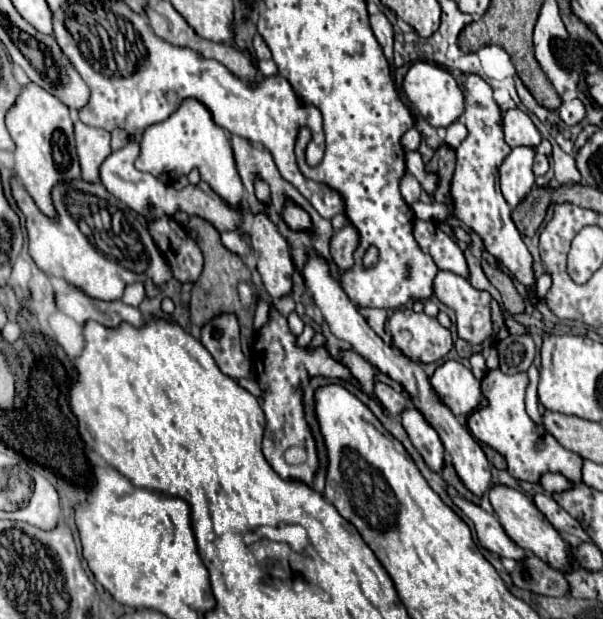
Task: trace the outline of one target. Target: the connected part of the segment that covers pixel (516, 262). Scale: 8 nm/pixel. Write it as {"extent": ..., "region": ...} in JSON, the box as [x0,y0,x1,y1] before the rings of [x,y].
{"extent":[410,73,538,305],"region":[[[468,73],[466,75],[466,109],[464,109],[464,125],[468,129],[468,137],[462,141],[462,145],[456,149],[456,171],[450,183],[450,197],[452,203],[412,203],[410,209],[416,219],[422,221],[448,221],[448,219],[458,219],[462,225],[472,229],[474,233],[480,235],[484,241],[484,247],[488,253],[492,253],[512,275],[516,281],[520,281],[528,297],[532,299],[532,305],[538,303],[536,297],[536,275],[532,269],[532,255],[528,247],[524,245],[518,229],[512,223],[512,207],[508,207],[500,185],[498,185],[498,167],[502,165],[504,157],[510,153],[510,147],[504,141],[502,127],[500,127],[500,107],[496,105],[492,97],[492,87],[480,75]]]}

